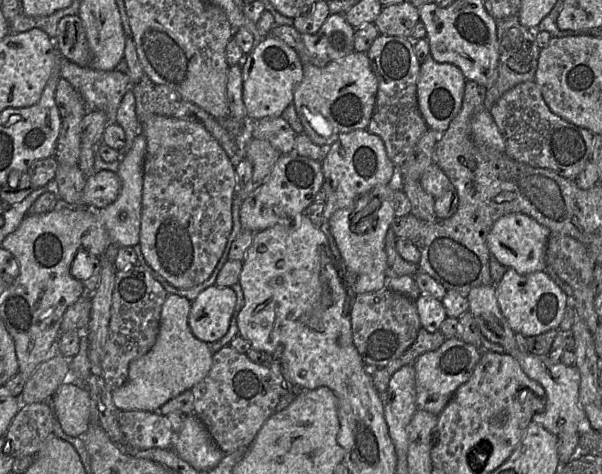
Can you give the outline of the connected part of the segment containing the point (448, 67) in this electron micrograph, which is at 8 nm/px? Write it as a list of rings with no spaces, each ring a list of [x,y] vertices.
[[[430,55],[421,63],[417,99],[420,113],[428,129],[437,134],[447,130],[461,108],[466,81],[462,71],[453,64],[436,62]]]

